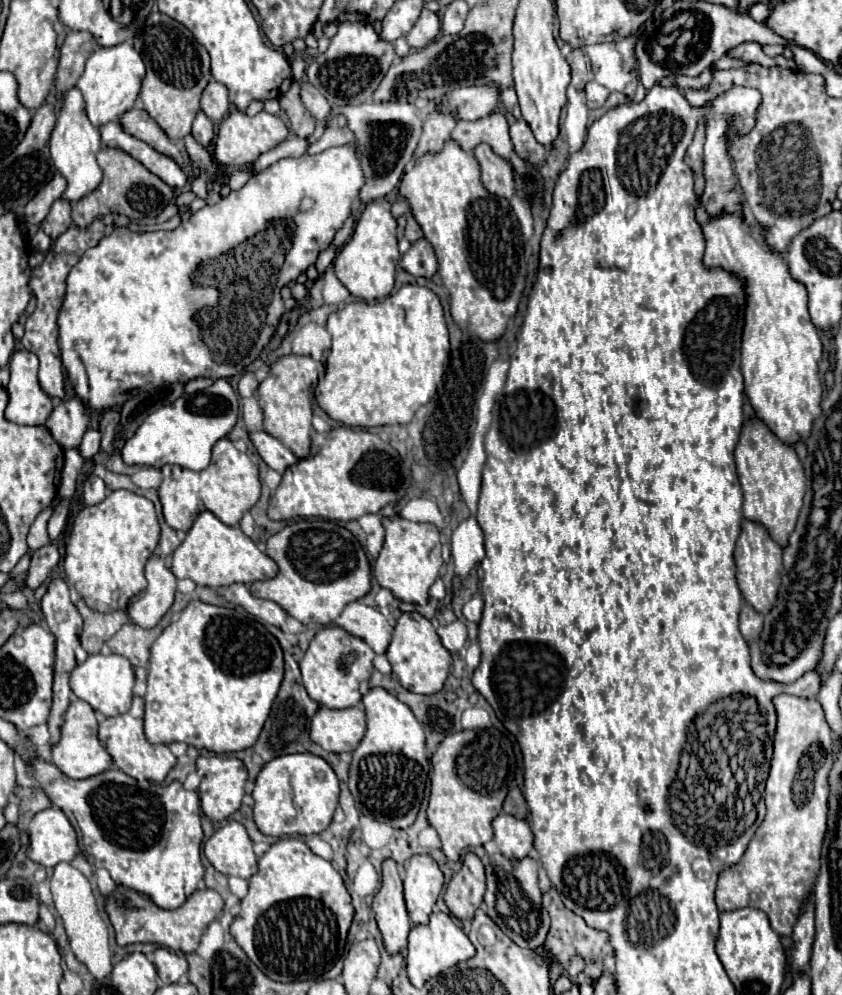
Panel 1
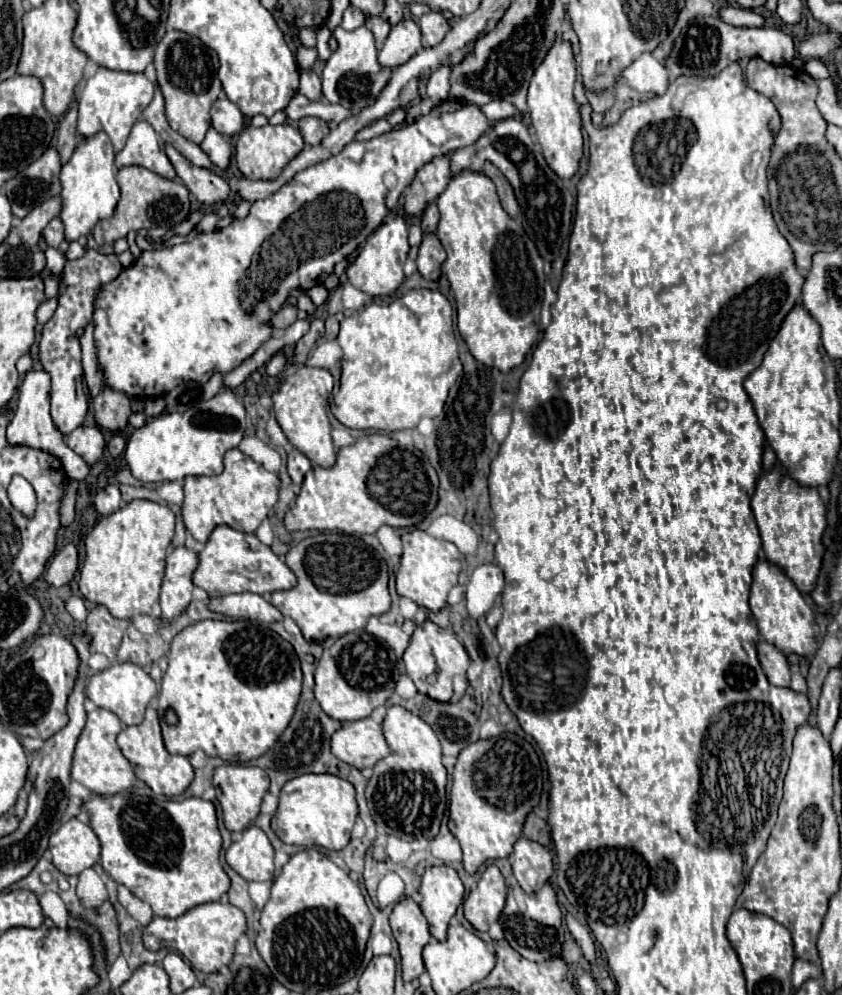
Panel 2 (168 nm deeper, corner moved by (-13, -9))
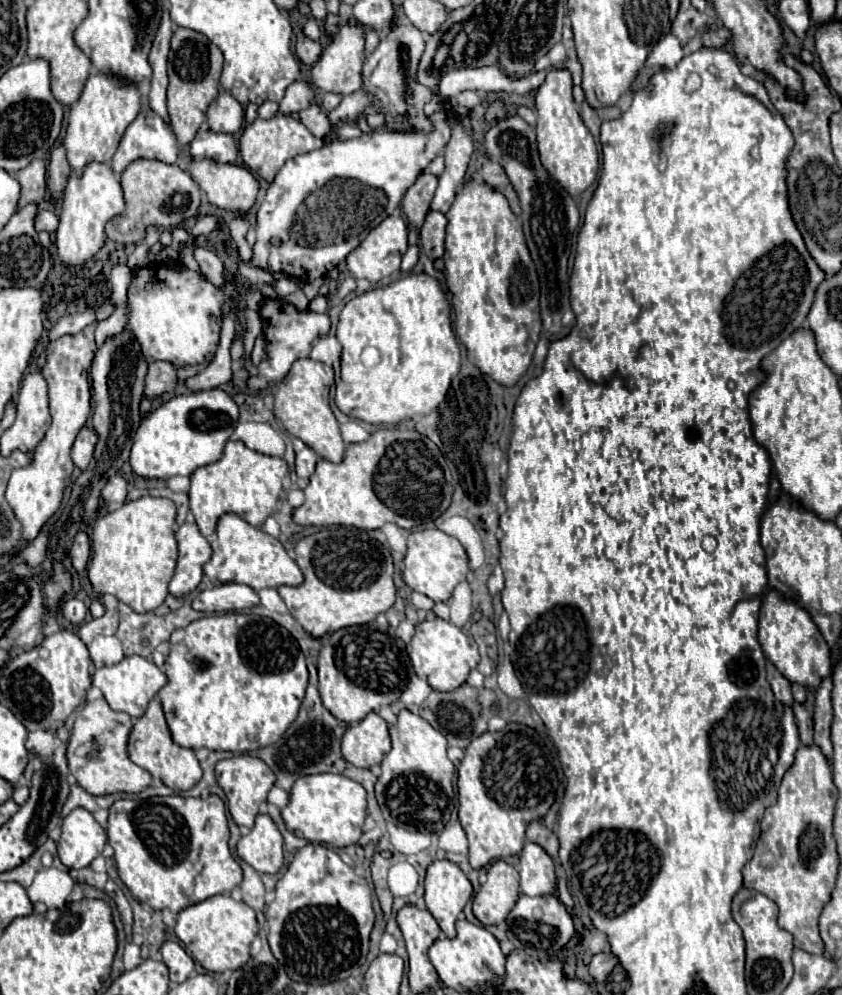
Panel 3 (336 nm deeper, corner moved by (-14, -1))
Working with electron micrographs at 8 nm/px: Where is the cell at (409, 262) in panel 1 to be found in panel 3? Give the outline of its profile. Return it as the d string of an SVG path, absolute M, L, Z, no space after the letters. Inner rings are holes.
M428 211L424 225L420 227L420 245L430 259L444 255L444 237L446 237L448 219L440 211Z

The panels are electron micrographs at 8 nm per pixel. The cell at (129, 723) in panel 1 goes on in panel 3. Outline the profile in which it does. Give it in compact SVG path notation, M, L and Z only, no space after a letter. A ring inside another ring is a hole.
M154 697L150 701L148 711L136 721L136 725L130 733L130 741L128 741L128 755L138 767L150 771L152 777L162 779L164 785L168 785L172 789L178 789L178 791L192 789L202 777L202 769L200 769L200 763L198 763L194 751L184 749L184 747L180 747L172 741L172 735L170 735L170 729L166 725L164 711L162 711L162 705L160 705L158 697Z

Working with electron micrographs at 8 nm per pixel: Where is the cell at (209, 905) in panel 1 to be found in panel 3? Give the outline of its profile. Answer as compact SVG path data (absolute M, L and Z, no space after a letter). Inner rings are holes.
M222 893L180 911L172 933L186 945L192 957L206 971L224 973L228 969L236 971L248 963L250 943L258 935L258 921L254 909L242 901L234 901L228 893Z

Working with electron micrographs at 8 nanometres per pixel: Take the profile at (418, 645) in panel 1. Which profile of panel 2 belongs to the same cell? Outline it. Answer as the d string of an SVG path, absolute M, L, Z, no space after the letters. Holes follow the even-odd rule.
M433 621L421 623L413 635L411 643L403 653L405 661L405 671L415 683L417 691L423 695L433 697L435 701L447 701L447 703L457 703L467 689L467 667L469 667L469 655L463 647L463 643L449 631Z

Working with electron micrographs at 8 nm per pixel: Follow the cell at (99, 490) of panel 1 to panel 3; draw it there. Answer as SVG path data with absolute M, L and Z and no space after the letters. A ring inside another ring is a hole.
M114 475L108 479L106 487L102 489L102 497L108 505L122 505L126 499L126 481L122 475Z

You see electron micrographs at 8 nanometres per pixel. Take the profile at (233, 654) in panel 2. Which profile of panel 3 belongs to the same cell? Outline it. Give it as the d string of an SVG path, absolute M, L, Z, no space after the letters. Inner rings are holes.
M246 613L210 615L192 621L184 629L176 629L170 637L170 655L166 657L164 669L168 683L158 695L172 739L186 749L206 747L210 751L242 753L274 745L298 717L298 707L308 685L306 659L290 631L270 617L260 615L256 631L256 615Z

